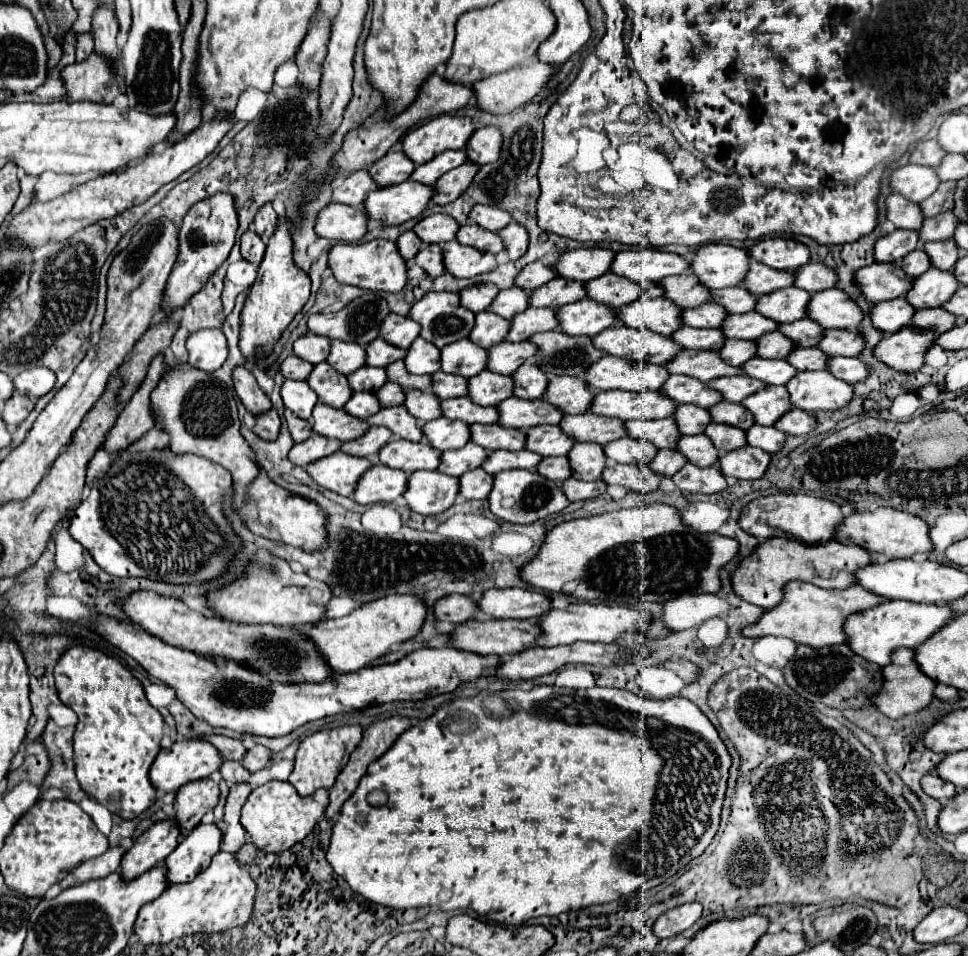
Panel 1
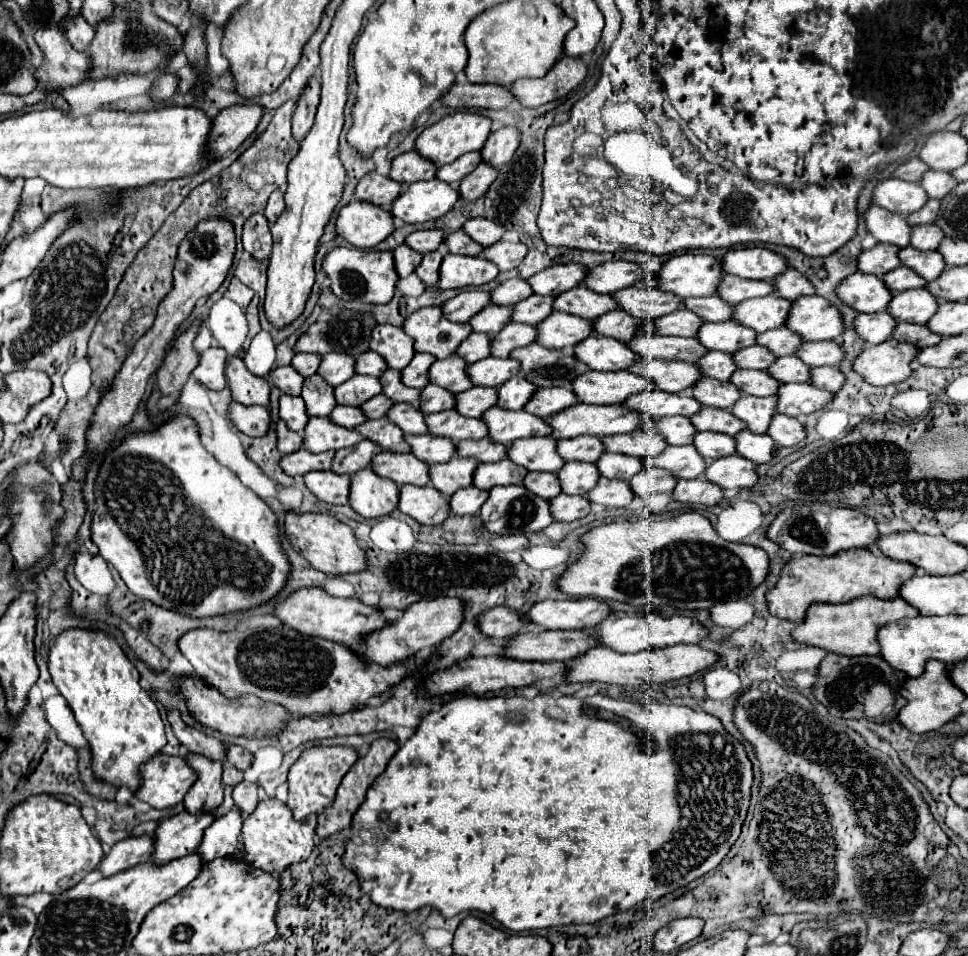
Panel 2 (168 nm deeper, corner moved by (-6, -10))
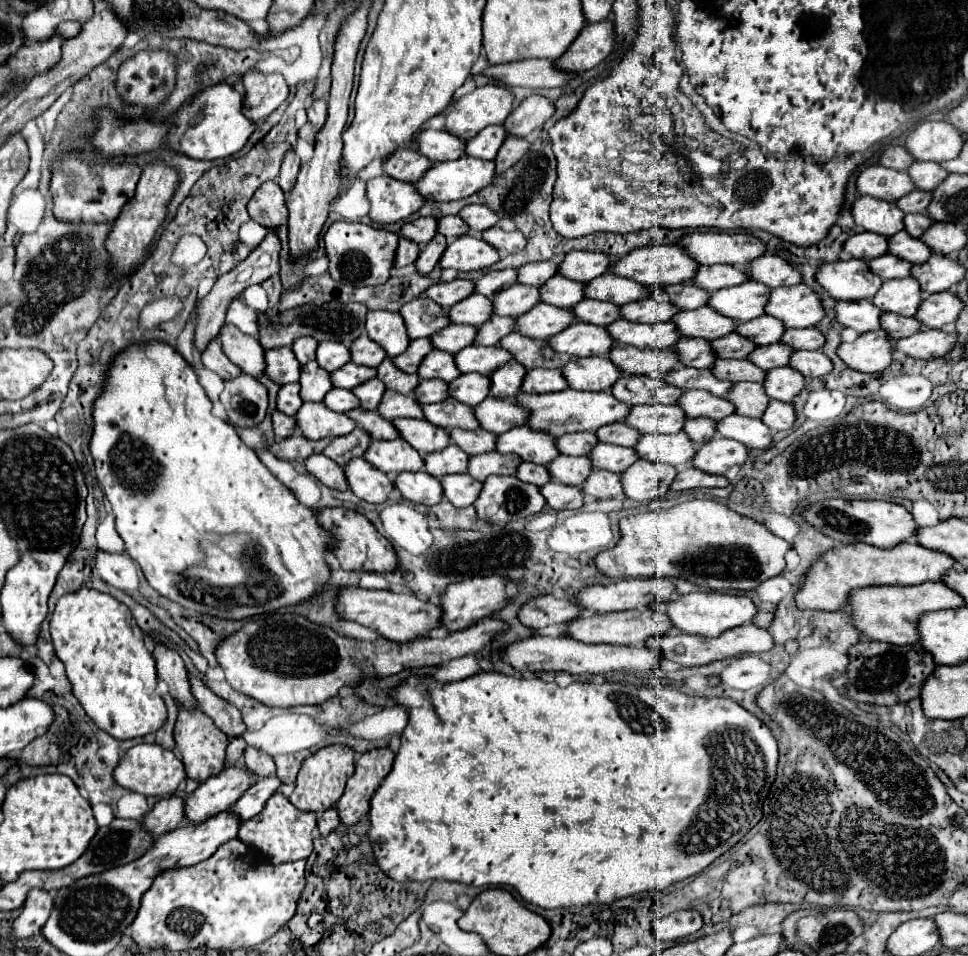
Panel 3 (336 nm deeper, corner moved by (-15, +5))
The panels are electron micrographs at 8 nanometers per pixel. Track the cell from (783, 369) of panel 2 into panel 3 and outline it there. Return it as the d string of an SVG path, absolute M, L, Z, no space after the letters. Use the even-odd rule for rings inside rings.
M772 343L764 347L756 347L750 355L748 361L752 361L760 369L774 369L774 367L784 367L788 365L788 357L792 355L794 349L788 349L784 343Z

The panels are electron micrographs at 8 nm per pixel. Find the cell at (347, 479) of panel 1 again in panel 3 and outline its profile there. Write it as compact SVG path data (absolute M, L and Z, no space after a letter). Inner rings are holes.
M322 453L310 455L306 459L306 471L312 477L316 477L322 485L326 485L330 489L338 489L338 491L346 491L348 489L348 483L346 483L342 467L336 465L332 459L324 457Z

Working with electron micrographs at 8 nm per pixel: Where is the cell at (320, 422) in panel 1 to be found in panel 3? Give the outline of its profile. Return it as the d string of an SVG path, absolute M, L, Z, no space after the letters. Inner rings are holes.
M304 403L294 415L298 429L310 441L322 437L338 437L350 433L356 423L344 413L328 411L324 403Z

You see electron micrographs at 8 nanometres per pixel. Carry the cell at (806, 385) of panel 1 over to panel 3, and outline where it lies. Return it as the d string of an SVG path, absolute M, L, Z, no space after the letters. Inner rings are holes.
M778 367L778 369L766 371L762 385L770 399L790 403L800 393L800 389L806 385L806 381L804 377L800 377L800 373L796 373L796 369Z

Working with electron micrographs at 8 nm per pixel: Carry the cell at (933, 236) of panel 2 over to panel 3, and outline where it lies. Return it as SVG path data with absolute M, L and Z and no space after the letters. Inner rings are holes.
M914 213L914 215L904 217L904 231L912 237L920 237L920 233L924 233L924 229L928 229L928 225L932 225L932 221L928 221L928 217L924 217L924 213Z

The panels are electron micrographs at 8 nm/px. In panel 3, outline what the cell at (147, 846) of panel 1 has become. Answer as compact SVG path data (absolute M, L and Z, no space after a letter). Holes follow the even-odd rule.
M224 767L222 773L208 777L186 799L186 817L192 823L200 823L220 811L226 811L252 785L252 777L254 773L250 769Z

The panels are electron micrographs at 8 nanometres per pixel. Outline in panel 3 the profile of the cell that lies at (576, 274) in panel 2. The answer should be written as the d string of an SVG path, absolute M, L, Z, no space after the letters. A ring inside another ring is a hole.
M540 261L540 263L528 263L516 269L518 271L518 283L522 285L534 285L540 287L544 281L552 275L556 275L556 263L554 261Z

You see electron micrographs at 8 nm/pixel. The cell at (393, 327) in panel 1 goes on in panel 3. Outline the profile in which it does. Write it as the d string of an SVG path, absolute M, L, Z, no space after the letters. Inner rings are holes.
M368 311L366 315L366 333L368 337L378 343L388 357L396 357L404 353L410 339L404 329L404 321L398 313L388 311Z

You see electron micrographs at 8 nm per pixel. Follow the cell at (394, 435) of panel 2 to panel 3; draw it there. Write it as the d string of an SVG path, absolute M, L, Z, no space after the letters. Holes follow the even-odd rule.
M356 407L356 409L348 411L346 415L348 415L352 421L356 421L356 425L362 427L372 439L396 439L396 437L398 437L396 429L392 429L392 423L386 421L384 417L380 417L378 411L368 413L368 411Z

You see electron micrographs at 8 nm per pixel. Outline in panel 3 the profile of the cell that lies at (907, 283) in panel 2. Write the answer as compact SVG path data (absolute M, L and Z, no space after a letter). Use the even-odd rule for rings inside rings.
M884 255L884 257L876 257L876 259L868 261L868 269L874 275L878 275L882 281L908 277L908 269L910 267L912 267L912 263L900 261L898 257L892 257L892 255Z

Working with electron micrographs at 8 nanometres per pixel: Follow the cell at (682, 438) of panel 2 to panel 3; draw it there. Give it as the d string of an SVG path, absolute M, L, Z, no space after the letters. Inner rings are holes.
M636 405L624 419L638 433L678 433L684 421L686 417L676 405Z

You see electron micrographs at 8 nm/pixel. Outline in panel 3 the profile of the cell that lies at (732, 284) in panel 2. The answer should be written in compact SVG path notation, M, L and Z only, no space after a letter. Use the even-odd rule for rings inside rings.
M700 265L696 275L692 277L690 285L706 289L706 291L718 291L724 287L740 285L748 281L748 275L744 273L742 267L736 265Z

